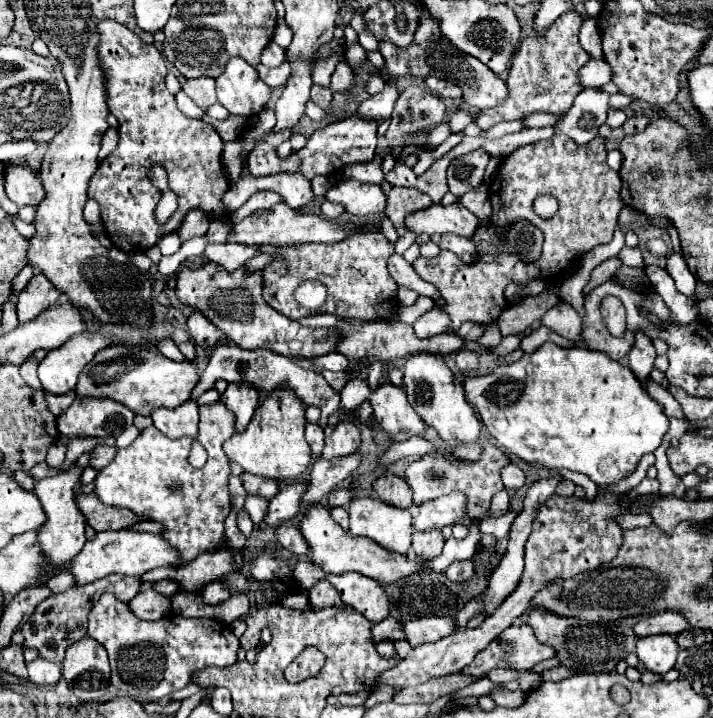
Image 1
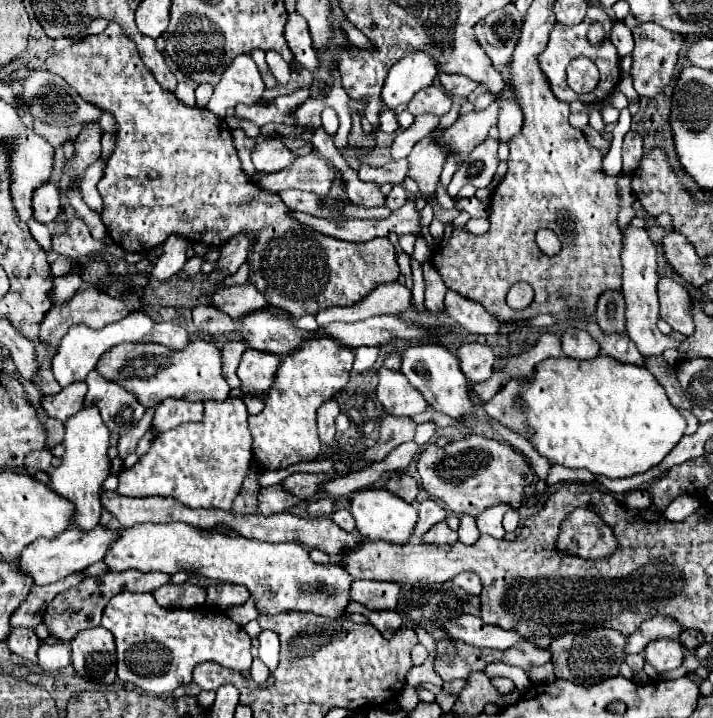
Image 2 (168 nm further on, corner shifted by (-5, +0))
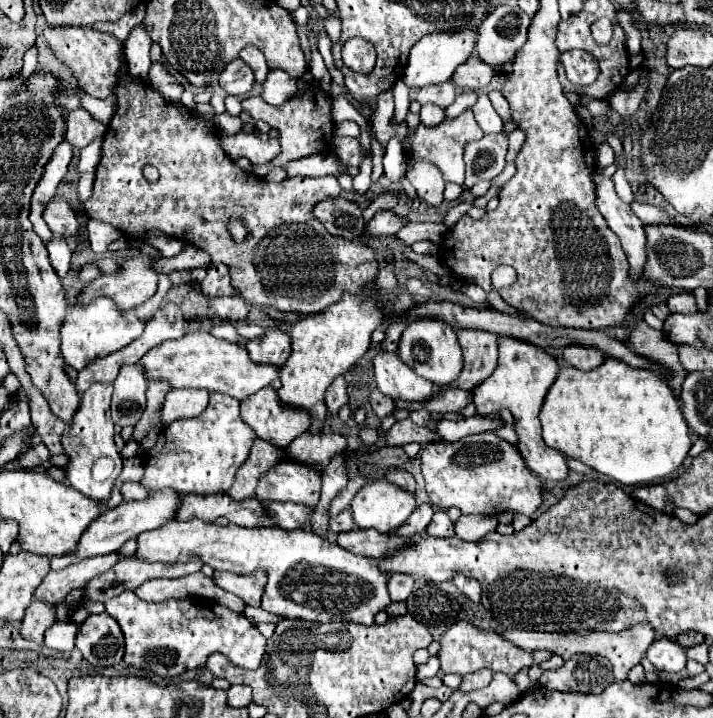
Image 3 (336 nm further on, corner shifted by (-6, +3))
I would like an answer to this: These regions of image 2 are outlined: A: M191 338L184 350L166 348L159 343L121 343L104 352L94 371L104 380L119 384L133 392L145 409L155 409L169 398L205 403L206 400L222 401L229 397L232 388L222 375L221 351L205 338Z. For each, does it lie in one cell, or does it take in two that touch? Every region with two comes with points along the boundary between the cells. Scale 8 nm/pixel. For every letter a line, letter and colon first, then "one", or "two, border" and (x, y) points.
A: one

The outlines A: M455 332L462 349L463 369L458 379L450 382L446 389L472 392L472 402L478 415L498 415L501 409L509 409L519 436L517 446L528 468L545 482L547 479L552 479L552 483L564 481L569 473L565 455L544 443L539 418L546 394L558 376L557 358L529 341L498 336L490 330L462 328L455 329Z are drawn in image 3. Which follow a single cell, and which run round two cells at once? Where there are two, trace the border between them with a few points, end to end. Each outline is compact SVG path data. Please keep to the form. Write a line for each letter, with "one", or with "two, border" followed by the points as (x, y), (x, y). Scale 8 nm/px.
A: two, border (499, 336), (495, 369), (472, 391)

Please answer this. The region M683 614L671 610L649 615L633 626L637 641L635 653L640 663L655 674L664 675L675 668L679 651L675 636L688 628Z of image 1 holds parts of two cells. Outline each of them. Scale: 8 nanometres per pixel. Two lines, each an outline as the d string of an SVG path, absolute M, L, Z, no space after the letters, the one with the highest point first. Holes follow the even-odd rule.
M665 610L636 622L633 631L637 639L658 634L669 634L669 636L675 637L688 627L688 622L683 614Z
M658 634L637 639L635 653L640 663L655 674L664 675L675 668L679 647L675 637Z

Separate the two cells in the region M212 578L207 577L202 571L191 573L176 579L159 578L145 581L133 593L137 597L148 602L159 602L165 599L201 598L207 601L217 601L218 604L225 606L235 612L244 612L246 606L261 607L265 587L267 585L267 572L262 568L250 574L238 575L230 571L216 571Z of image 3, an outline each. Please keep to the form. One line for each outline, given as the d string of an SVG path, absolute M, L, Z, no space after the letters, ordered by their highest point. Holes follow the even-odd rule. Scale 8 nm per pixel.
M262 568L246 575L238 575L230 571L216 571L213 575L211 579L218 587L235 593L247 606L262 606L267 585L267 572Z
M202 571L176 579L149 579L133 589L133 593L148 602L195 597L207 601L214 600L235 612L244 612L244 608L247 606L235 593L221 589L213 579L207 577Z

